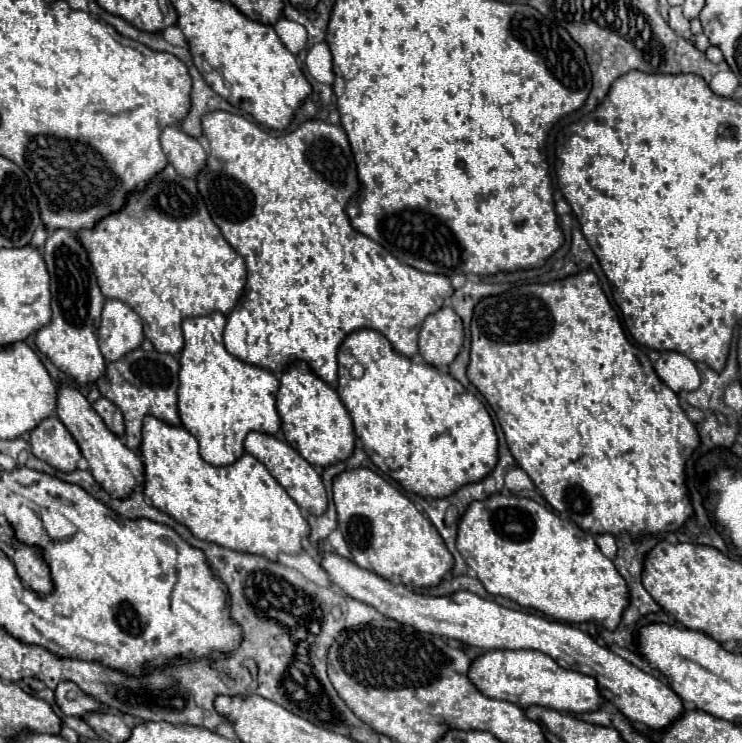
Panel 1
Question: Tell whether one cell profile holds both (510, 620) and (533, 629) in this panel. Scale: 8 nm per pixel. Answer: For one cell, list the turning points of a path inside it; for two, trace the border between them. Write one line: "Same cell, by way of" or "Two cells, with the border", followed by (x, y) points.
Same cell, by way of (522, 628)

